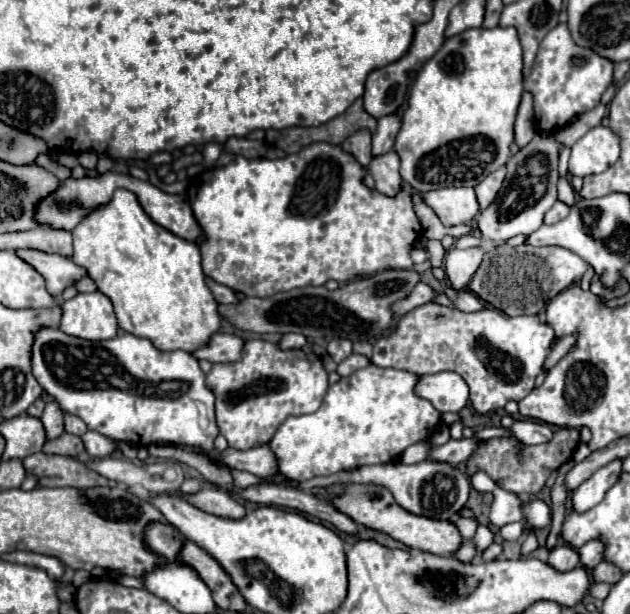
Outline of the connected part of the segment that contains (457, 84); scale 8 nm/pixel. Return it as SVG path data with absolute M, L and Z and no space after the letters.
M514 27L502 29L468 29L450 37L442 49L418 73L408 109L396 137L394 151L400 157L400 177L420 193L440 185L476 187L484 177L506 165L510 145L514 143L514 117L522 95L522 49Z

